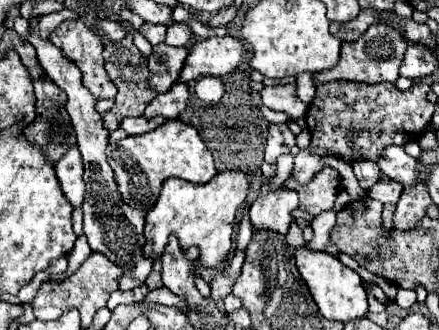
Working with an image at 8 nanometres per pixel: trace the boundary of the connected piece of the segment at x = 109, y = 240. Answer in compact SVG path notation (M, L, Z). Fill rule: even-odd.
M33 16L29 20L29 36L27 40L33 44L37 50L37 58L41 68L45 70L45 76L51 78L59 88L65 90L67 94L67 114L73 122L73 128L77 132L77 144L83 156L85 164L85 202L83 202L83 232L87 234L89 246L93 252L105 254L109 260L119 264L123 268L123 276L119 278L119 288L121 290L131 290L139 284L145 282L145 278L151 272L153 258L145 256L143 246L145 246L145 236L143 236L143 224L145 224L145 210L143 208L133 208L123 202L119 190L117 190L117 180L115 172L111 170L107 162L107 138L109 130L103 126L103 116L95 110L95 98L93 94L83 86L81 82L81 70L63 56L61 50L53 46L49 38L41 38L39 34L39 16Z

